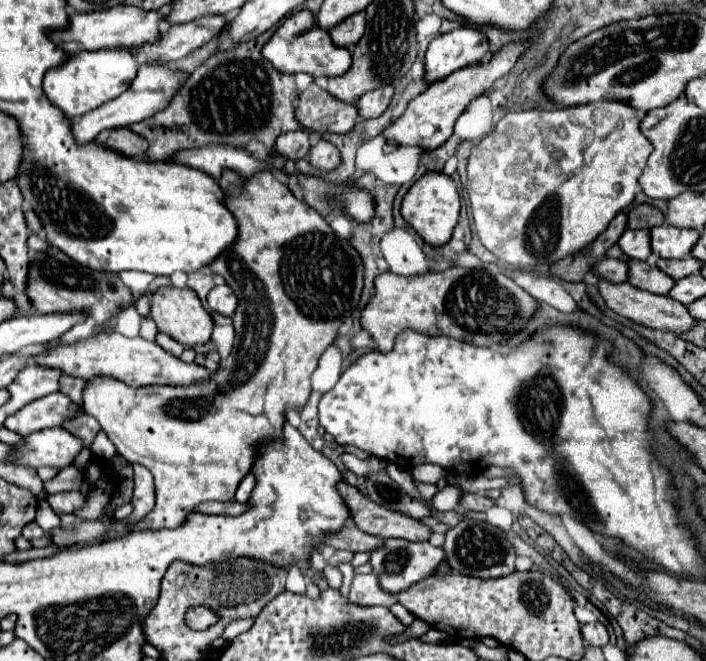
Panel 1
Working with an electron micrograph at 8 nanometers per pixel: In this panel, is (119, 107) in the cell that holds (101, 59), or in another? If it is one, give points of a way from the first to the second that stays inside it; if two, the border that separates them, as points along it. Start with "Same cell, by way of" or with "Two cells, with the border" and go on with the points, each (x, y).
Two cells, with the border (70, 121), (99, 108), (102, 104), (114, 98), (120, 97), (128, 90), (134, 78), (136, 78), (139, 66)

